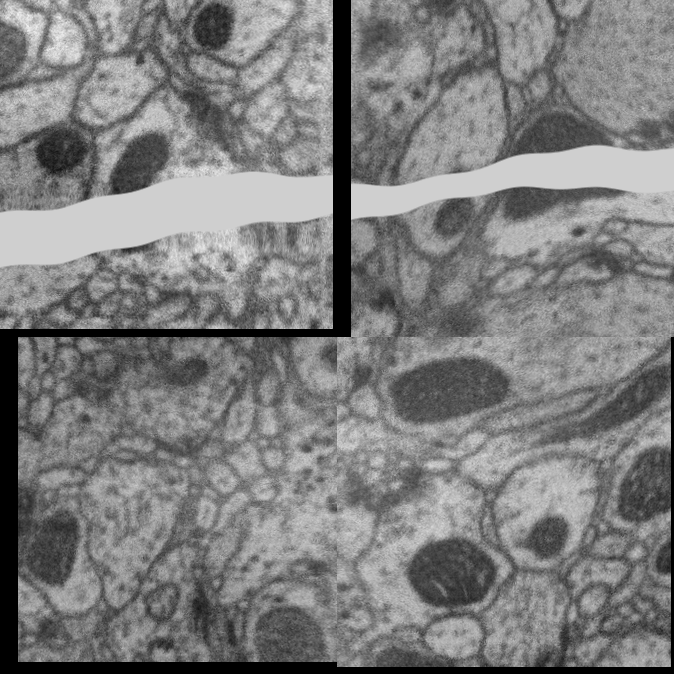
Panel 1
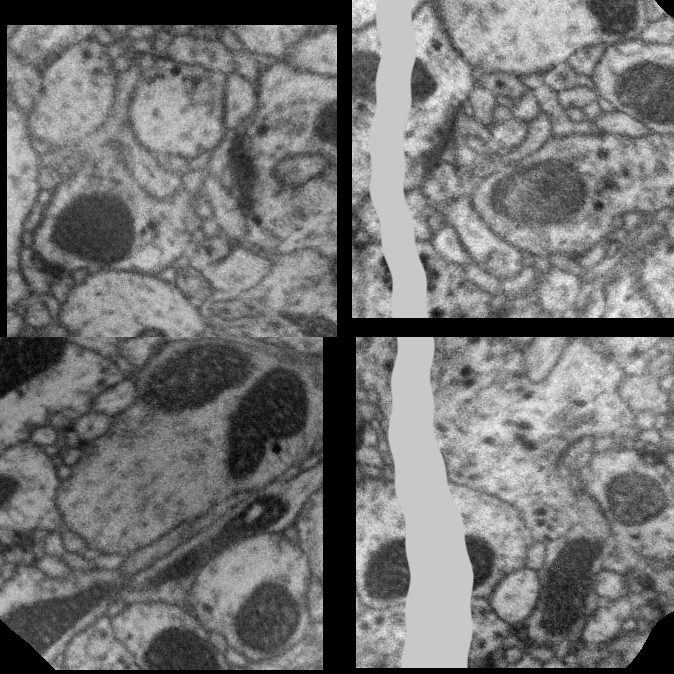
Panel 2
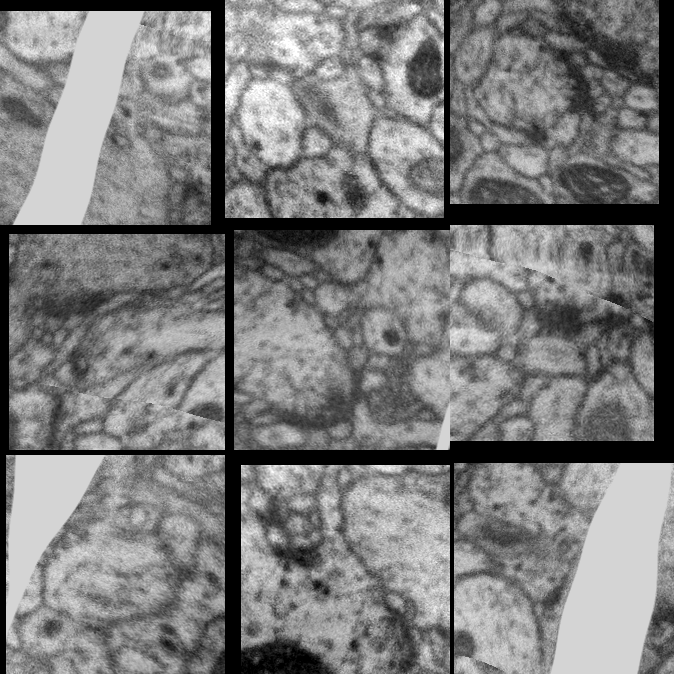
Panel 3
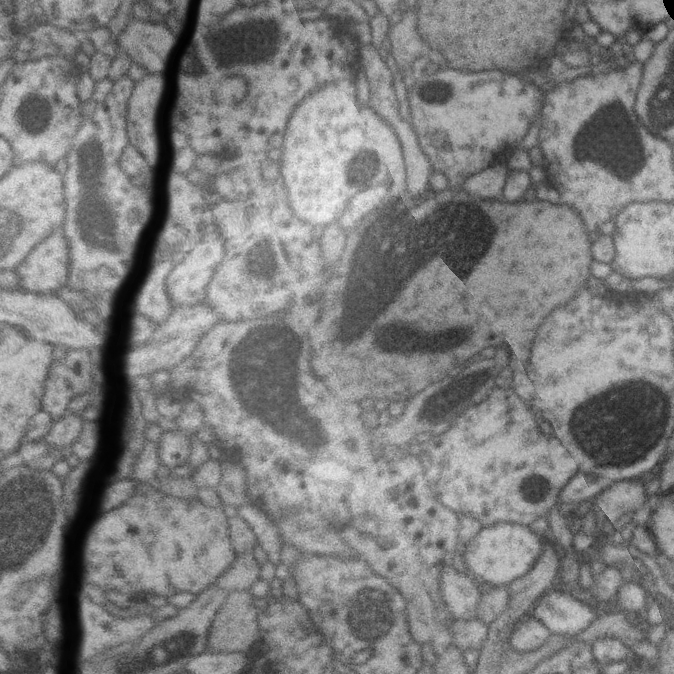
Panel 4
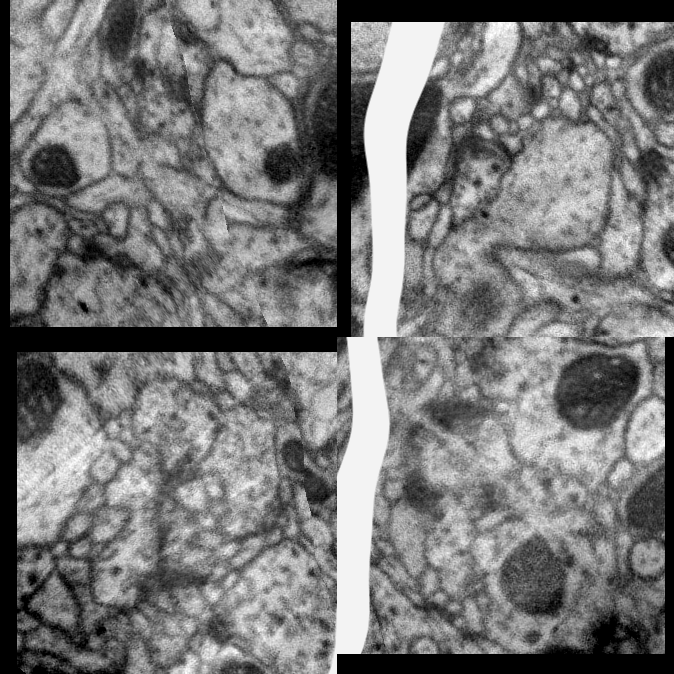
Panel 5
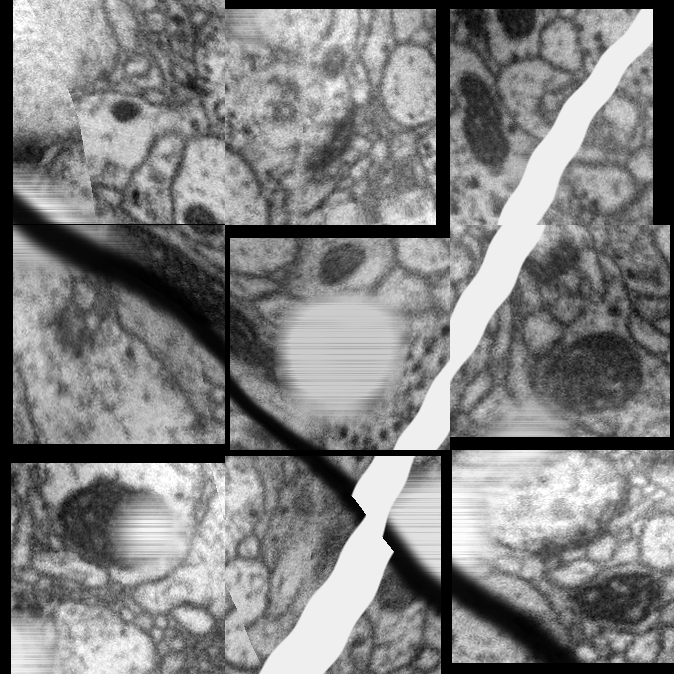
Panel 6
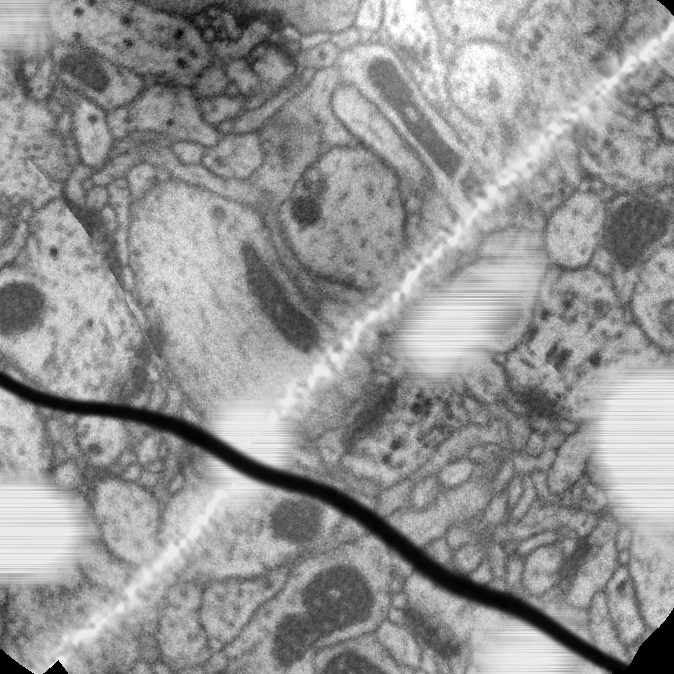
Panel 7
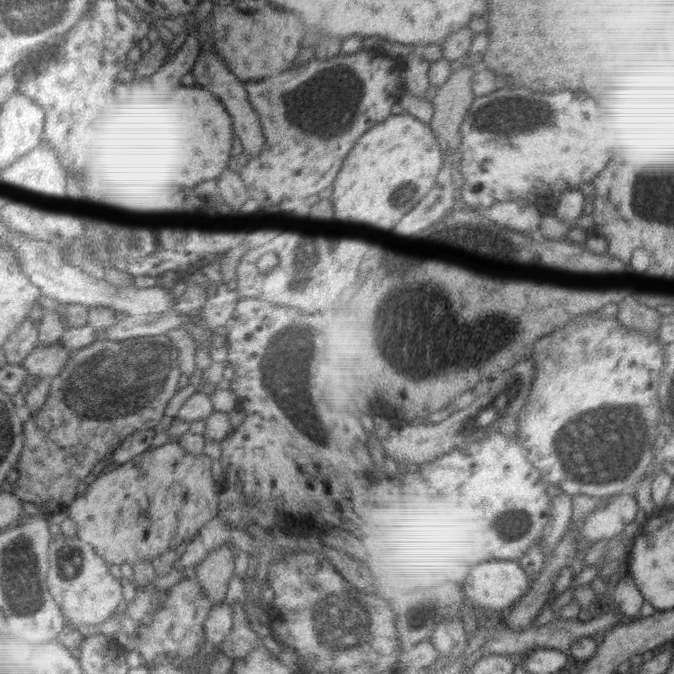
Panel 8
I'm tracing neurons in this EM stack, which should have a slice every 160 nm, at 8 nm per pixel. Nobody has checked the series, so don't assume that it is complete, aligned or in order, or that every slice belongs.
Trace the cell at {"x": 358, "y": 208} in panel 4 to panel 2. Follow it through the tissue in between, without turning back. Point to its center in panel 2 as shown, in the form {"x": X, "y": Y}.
{"x": 139, "y": 350}

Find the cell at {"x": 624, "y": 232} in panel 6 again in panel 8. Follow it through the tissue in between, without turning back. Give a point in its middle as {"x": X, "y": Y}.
{"x": 21, "y": 341}

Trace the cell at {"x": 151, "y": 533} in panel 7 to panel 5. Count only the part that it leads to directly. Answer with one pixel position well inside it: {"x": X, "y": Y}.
{"x": 655, "y": 426}

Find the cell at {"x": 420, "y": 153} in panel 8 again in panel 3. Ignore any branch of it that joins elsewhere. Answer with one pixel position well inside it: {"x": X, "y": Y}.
{"x": 487, "y": 624}

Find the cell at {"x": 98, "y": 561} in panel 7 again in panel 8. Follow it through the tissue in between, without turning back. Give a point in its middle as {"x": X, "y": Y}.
{"x": 541, "y": 662}

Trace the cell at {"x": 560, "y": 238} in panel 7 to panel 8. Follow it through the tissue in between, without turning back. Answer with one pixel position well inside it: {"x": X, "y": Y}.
{"x": 192, "y": 135}

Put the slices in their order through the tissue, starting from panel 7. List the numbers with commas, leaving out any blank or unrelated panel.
7, 3, 6, 4, 8, 2, 1, 5

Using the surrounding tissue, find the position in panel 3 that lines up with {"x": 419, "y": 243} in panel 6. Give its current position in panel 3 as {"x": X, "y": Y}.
{"x": 469, "y": 277}

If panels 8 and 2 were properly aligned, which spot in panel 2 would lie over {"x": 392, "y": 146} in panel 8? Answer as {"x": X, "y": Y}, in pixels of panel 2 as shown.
{"x": 115, "y": 308}

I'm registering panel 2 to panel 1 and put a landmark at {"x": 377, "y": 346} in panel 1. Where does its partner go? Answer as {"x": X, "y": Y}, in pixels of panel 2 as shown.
{"x": 249, "y": 345}

